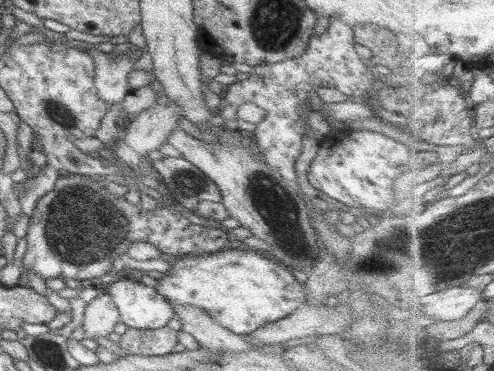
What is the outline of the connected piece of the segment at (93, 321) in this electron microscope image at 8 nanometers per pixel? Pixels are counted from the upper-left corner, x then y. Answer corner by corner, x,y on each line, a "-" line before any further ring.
99,292
85,304
81,324
83,339
107,338
118,322
118,313
109,294

